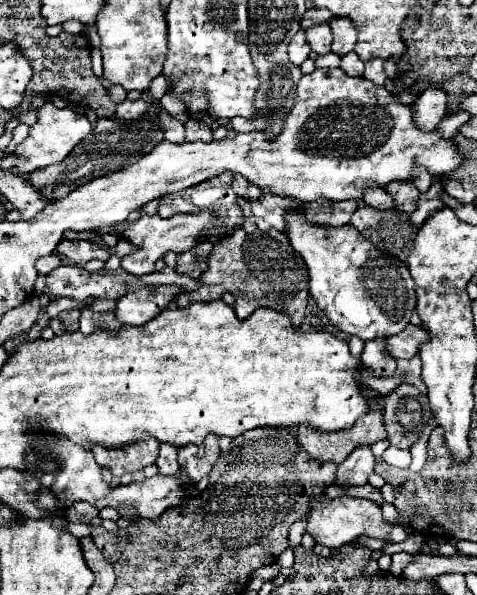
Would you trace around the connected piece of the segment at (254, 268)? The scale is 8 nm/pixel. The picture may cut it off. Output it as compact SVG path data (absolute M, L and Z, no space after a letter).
M236 228L232 236L220 238L214 242L214 248L208 258L208 270L200 276L202 284L220 284L226 292L230 292L236 302L234 302L234 312L238 318L248 318L254 310L258 308L272 308L282 314L288 314L292 320L294 328L300 328L304 316L306 316L306 306L308 306L308 270L304 270L304 262L300 254L294 252L290 246L290 240L284 232L278 230L268 230L268 232L246 232L244 228Z

